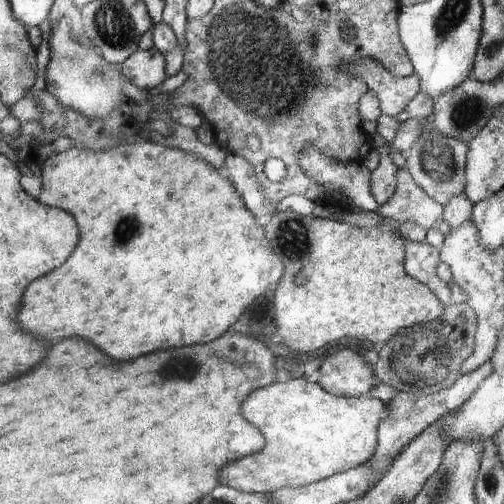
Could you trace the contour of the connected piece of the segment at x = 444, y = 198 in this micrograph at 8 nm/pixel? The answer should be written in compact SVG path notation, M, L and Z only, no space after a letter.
M426 132L406 155L406 169L432 200L446 206L448 200L465 190L465 167L468 165L469 145L436 132Z

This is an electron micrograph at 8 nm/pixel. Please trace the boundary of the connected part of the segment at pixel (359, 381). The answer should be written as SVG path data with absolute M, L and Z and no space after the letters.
M340 350L326 357L319 368L321 385L334 396L366 397L377 385L377 372L363 354Z

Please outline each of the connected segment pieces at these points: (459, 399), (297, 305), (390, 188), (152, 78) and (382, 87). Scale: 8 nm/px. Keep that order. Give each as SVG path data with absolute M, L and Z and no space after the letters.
M490 362L484 363L481 367L476 368L476 370L461 375L461 378L452 387L432 395L397 391L394 398L390 398L388 402L385 402L389 406L389 415L386 416L386 420L381 423L379 428L377 452L369 462L372 464L372 468L374 470L381 470L382 468L388 467L396 456L409 443L412 443L421 432L424 432L426 428L432 426L437 420L440 420L442 416L460 409L462 404L468 402L474 392L480 388L481 383L492 375L494 371L494 364Z
M277 212L265 222L266 236L269 238L273 248L278 248L278 256L282 256L286 262L290 262L290 272L292 276L286 276L286 280L282 280L282 284L278 284L276 292L274 292L274 306L276 306L276 326L278 326L278 338L284 346L288 346L292 352L300 352L300 354L308 354L308 352L316 352L318 348L330 344L330 342L338 342L342 338L356 338L356 340L366 340L372 342L372 346L378 346L376 342L388 342L394 334L405 331L414 325L421 323L430 323L445 312L444 305L438 300L437 295L432 289L426 288L421 281L410 277L405 270L405 241L402 240L400 233L392 230L384 230L380 228L360 228L357 225L346 224L345 221L336 220L334 218L314 218L314 216L301 216L294 212Z
M375 134L375 141L378 142L380 163L378 167L371 172L370 188L372 188L374 200L382 206L382 204L386 204L386 202L394 196L397 187L397 166L390 160L390 156L388 156L388 144L386 144L386 141L380 134Z
M157 47L138 50L121 68L133 85L147 92L162 86L169 77L166 56Z
M360 60L355 67L355 73L370 86L380 102L380 110L384 116L400 114L406 104L420 93L420 78L414 72L408 78L392 76L376 60Z

